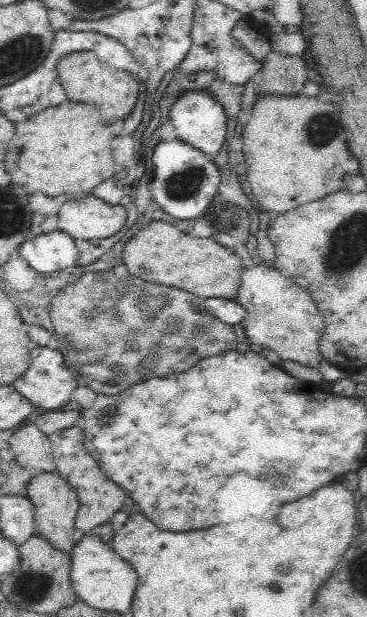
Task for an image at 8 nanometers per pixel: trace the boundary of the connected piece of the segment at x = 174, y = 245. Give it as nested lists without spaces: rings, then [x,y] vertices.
[[[154,221],[140,229],[126,241],[122,249],[123,263],[128,273],[155,285],[178,288],[201,298],[224,298],[234,300],[237,296],[243,258],[212,238],[190,239],[176,227]]]

